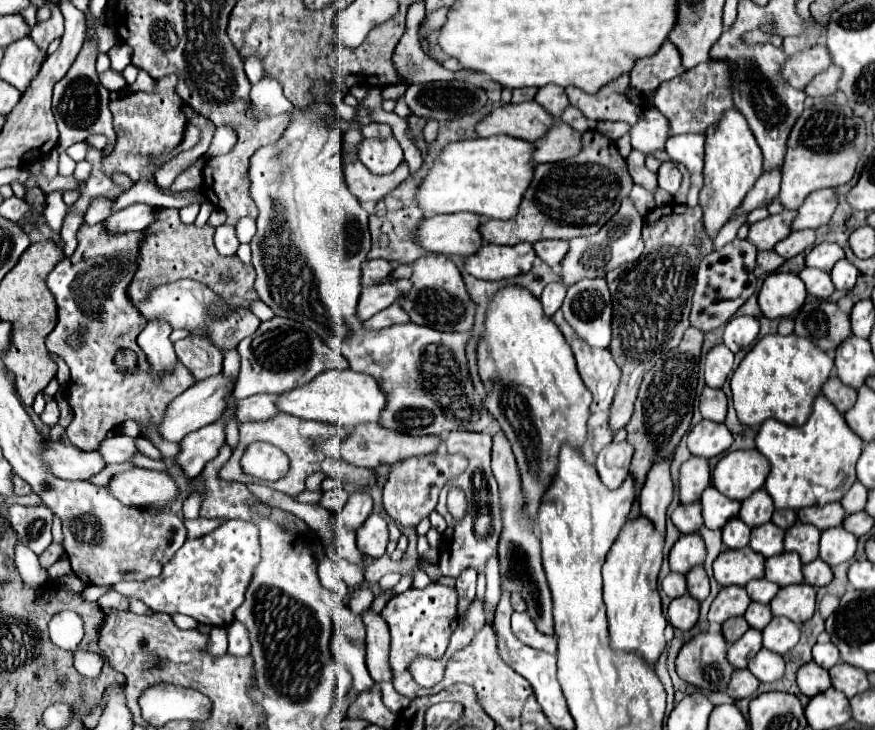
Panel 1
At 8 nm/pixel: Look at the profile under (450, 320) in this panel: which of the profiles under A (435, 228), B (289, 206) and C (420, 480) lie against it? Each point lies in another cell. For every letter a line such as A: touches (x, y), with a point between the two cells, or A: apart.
A: touches (440, 253)
B: touches (437, 329)
C: apart

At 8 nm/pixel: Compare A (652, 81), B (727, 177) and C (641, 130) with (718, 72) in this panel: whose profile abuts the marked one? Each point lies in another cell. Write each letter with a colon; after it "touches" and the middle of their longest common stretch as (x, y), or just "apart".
A: touches (670, 78)
B: touches (720, 120)
C: touches (665, 118)

